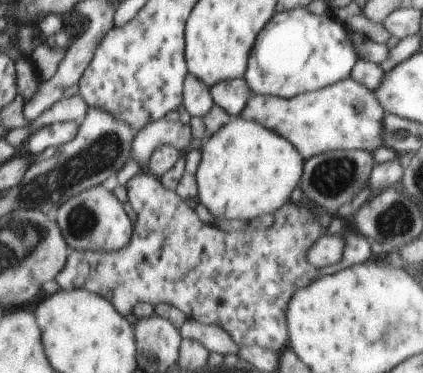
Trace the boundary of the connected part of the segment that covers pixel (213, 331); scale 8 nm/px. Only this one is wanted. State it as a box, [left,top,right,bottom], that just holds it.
[181,319,239,355]

